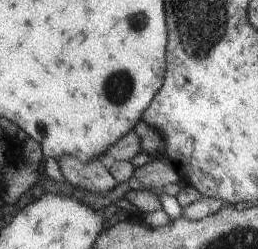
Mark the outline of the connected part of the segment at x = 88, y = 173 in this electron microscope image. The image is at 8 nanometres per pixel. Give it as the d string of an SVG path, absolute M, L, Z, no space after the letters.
M61 156L57 161L65 179L75 187L105 195L118 185L115 177L97 158L82 162L73 156Z

